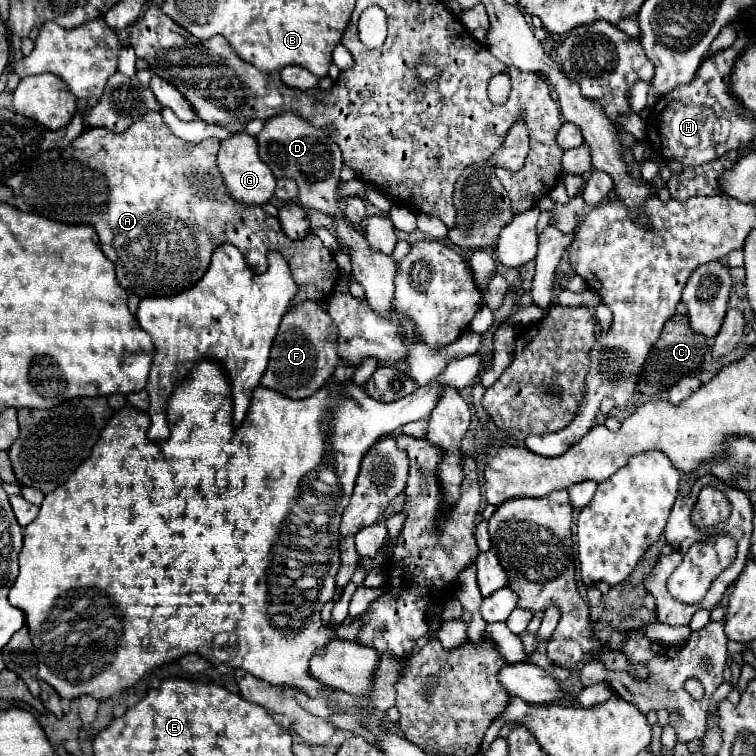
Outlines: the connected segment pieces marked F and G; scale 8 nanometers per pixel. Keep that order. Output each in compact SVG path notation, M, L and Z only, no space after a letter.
M308 301L294 307L282 317L280 329L272 343L270 361L266 373L260 379L260 385L278 391L290 399L306 399L330 381L336 367L336 327L320 303Z
M234 133L222 141L220 153L218 153L218 167L226 181L230 195L234 199L238 199L238 203L264 205L274 195L276 179L274 179L272 171L266 167L266 163L262 163L262 159L258 157L258 143L248 133Z

